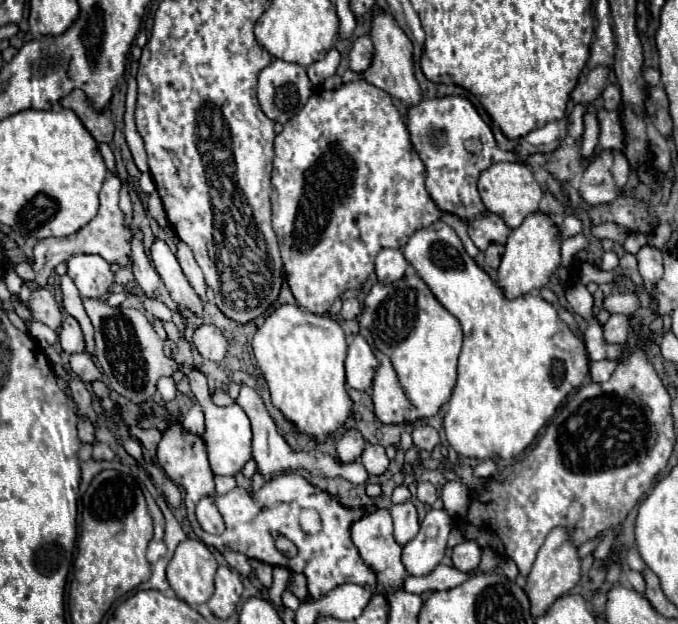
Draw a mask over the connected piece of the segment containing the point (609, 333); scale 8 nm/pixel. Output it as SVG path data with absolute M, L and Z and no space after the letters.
M610 315L608 323L604 325L604 339L610 345L616 345L620 341L628 341L630 333L630 321L626 315Z

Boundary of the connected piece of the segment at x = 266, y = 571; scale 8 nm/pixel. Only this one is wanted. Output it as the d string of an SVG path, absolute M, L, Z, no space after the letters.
M252 559L250 565L252 565L256 577L260 579L260 583L262 583L264 587L270 587L270 583L272 583L272 567L270 567L270 565L264 565L262 561L256 561L256 559Z

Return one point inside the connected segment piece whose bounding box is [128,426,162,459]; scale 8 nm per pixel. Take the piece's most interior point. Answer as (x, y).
(149, 438)

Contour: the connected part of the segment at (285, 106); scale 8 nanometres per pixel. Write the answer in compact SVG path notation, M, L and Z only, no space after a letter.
M276 59L258 75L258 101L274 123L286 123L298 115L310 95L312 83L302 65Z

